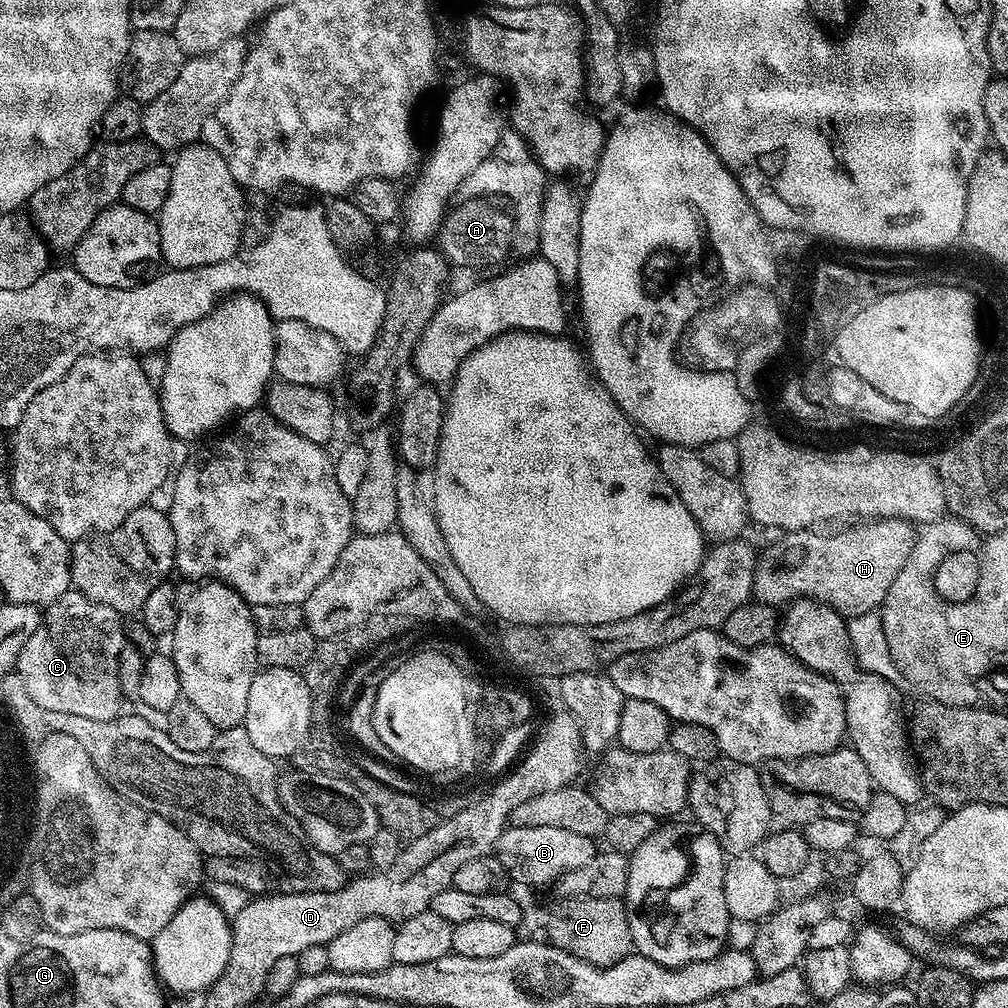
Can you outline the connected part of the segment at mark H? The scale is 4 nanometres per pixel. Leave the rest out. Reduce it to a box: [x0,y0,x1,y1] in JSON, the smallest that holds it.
[752,520,918,618]

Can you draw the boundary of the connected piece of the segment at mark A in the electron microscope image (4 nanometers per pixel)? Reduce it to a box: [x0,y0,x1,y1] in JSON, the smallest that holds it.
[438,200,514,268]

